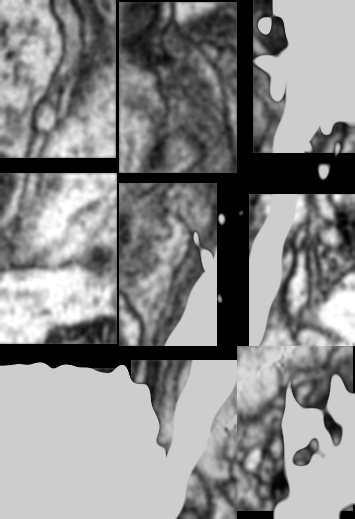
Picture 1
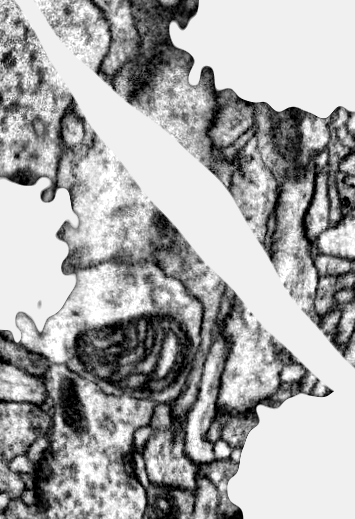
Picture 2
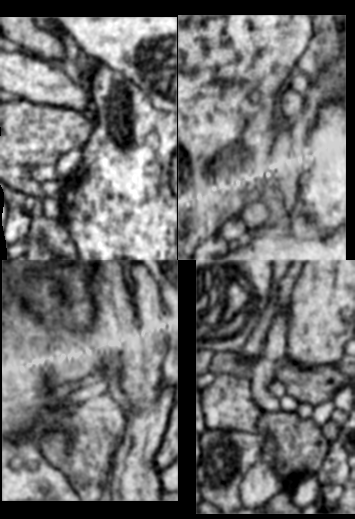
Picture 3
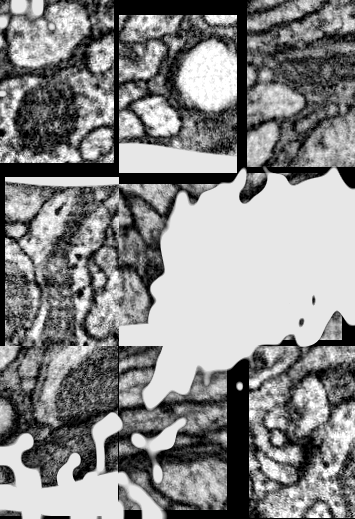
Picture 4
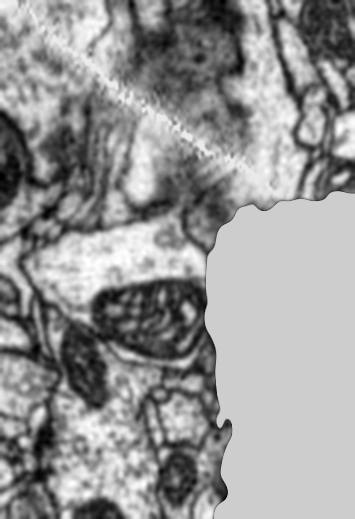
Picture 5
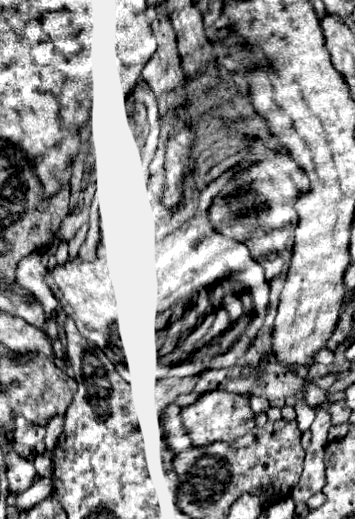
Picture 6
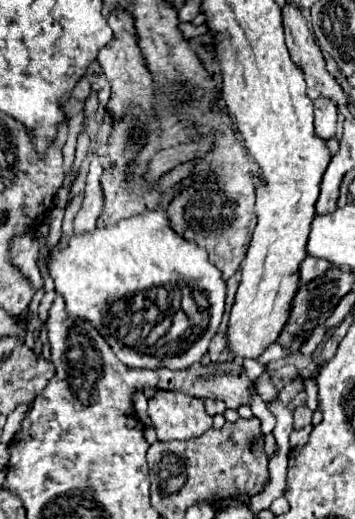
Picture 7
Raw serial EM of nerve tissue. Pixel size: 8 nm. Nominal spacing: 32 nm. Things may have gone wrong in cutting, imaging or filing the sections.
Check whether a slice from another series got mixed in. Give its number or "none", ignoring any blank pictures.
4

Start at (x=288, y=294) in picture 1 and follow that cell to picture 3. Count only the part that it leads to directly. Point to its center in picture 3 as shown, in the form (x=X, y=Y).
(x=170, y=450)

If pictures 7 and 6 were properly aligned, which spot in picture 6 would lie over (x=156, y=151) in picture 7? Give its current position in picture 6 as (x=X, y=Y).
(x=194, y=156)

